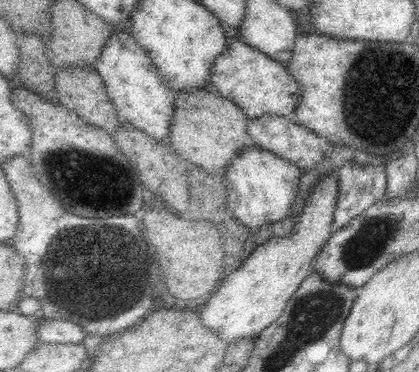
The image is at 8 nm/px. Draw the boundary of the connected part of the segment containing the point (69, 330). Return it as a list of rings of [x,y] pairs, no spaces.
[[[42,320],[37,325],[37,338],[39,341],[52,344],[79,344],[91,342],[79,325],[67,321]]]

